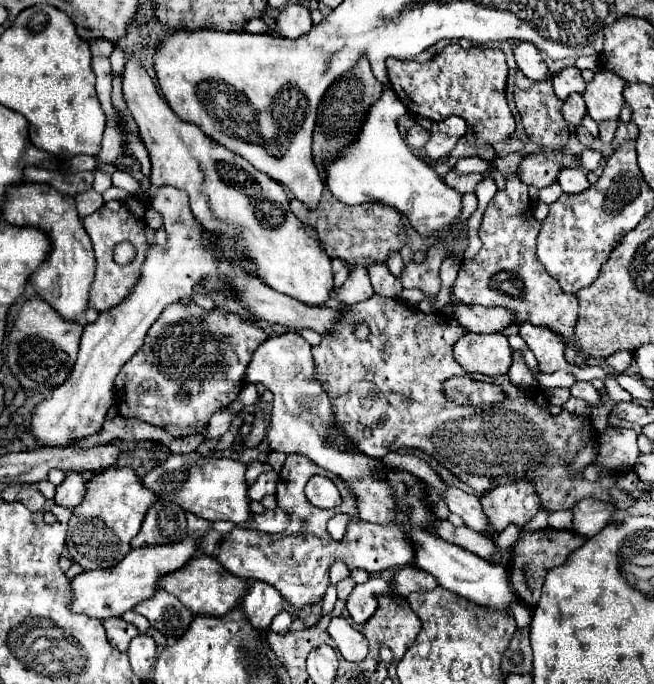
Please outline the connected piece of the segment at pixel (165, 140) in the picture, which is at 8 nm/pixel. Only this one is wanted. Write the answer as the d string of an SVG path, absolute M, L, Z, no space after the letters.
M129 57L125 63L123 97L151 153L151 191L163 185L187 191L195 219L207 231L237 237L239 251L251 255L263 283L305 305L323 307L333 287L331 257L323 251L317 233L305 229L289 211L285 189L241 155L209 139L197 125L179 119L161 99L155 83L135 57Z

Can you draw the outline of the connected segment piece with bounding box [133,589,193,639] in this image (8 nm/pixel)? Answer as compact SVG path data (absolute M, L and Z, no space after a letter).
M163 589L155 593L155 599L147 599L135 605L133 611L141 613L151 627L161 631L165 637L171 635L173 639L179 639L193 621L193 613L183 607L183 603L175 595Z

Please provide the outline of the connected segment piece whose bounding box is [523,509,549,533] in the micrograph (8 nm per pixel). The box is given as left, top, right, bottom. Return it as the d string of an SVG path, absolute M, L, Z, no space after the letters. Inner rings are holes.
M541 509L535 517L533 517L533 521L529 521L525 527L523 527L523 533L525 531L535 531L535 529L543 529L545 525L547 525L547 515L549 515L549 511L545 511L545 509Z

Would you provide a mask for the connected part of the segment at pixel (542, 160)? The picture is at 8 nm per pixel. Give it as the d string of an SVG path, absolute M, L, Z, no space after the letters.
M565 147L563 151L547 151L541 149L537 153L525 155L521 165L517 167L517 177L525 185L533 185L537 189L543 189L557 181L557 175L565 167L579 167L577 155Z

